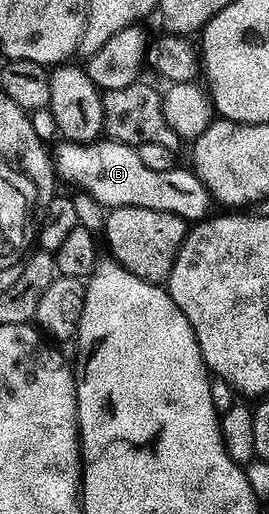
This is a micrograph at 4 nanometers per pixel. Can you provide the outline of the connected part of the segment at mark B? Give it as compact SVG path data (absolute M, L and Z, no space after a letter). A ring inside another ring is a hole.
M102 138L97 142L85 146L83 144L74 144L71 142L60 142L56 152L54 148L54 163L57 175L73 184L73 189L85 192L94 197L105 210L114 208L125 208L134 206L135 208L145 208L146 210L156 210L177 216L178 219L185 222L200 222L208 215L208 207L213 207L214 201L209 196L206 186L197 178L195 172L187 167L180 168L174 166L170 170L149 170L142 163L142 158L138 158L136 148L131 144L119 144L116 140Z

